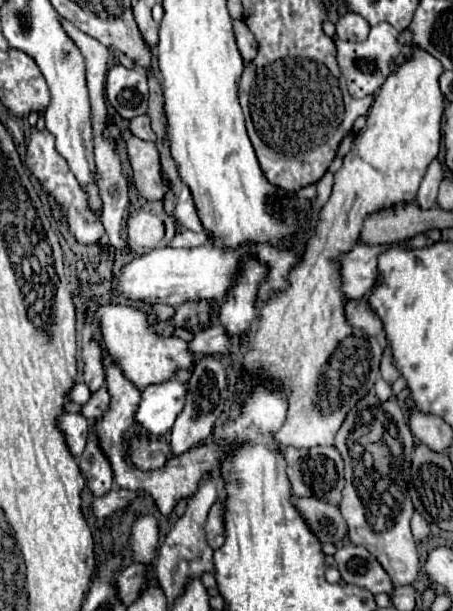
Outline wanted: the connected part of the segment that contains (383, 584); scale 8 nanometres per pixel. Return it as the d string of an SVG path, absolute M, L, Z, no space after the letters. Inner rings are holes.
M347 544L335 552L335 562L341 572L341 578L349 584L361 586L373 594L391 592L393 582L385 568L377 562L377 558L363 546Z

